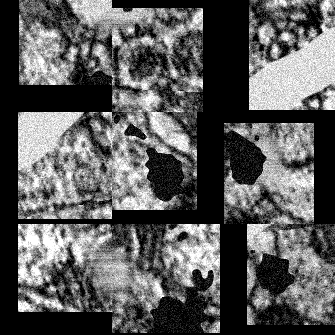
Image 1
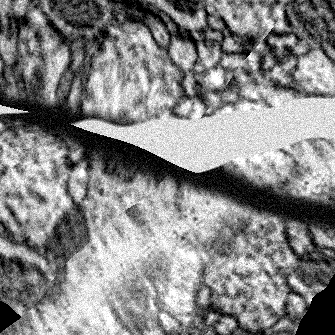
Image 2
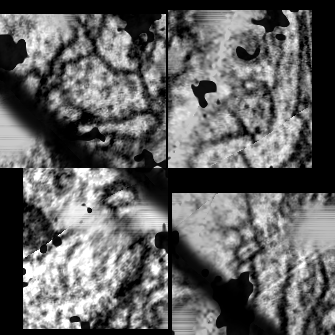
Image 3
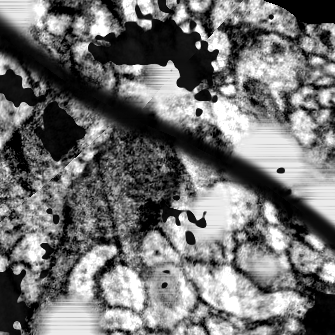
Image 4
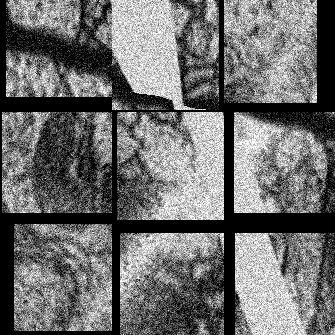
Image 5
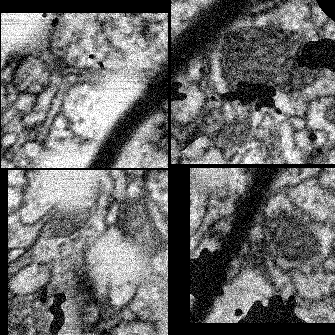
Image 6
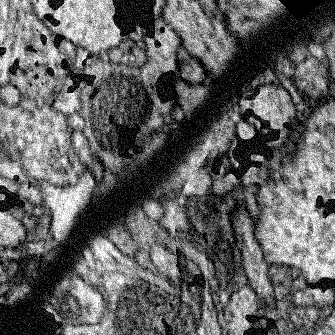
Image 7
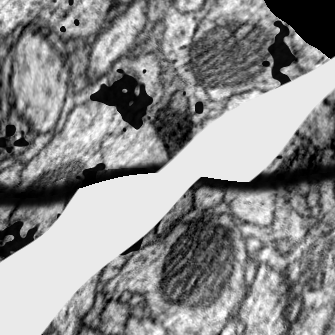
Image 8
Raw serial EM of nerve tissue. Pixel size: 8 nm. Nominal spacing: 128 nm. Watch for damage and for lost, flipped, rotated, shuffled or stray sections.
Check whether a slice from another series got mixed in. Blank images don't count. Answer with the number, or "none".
4

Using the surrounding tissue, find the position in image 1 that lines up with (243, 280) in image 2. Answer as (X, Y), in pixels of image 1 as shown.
(43, 168)

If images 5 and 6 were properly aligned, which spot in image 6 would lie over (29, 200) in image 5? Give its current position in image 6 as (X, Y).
(94, 216)

